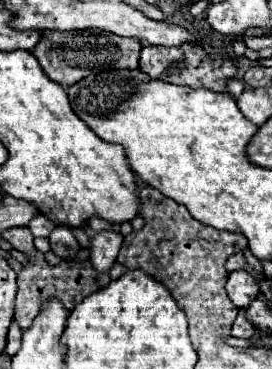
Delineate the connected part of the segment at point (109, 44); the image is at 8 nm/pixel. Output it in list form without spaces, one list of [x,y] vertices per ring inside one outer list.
[[[86,29],[86,31],[44,31],[40,43],[34,47],[34,55],[40,61],[44,73],[64,85],[70,87],[72,83],[78,83],[80,79],[108,71],[108,69],[136,69],[138,67],[138,55],[140,55],[140,41],[120,37],[108,31],[100,29]]]

